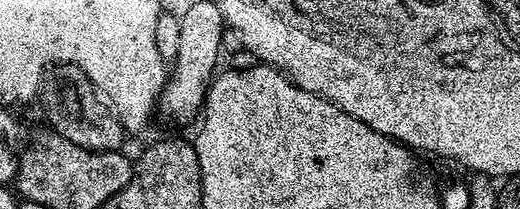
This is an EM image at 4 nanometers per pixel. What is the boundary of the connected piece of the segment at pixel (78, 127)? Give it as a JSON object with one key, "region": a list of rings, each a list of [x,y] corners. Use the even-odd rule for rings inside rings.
{"region":[[[71,65],[57,66],[45,78],[38,99],[44,102],[47,126],[66,137],[66,141],[74,141],[74,145],[87,151],[119,151],[125,146],[126,132],[120,119],[112,112],[111,103],[100,94],[90,77],[82,73],[82,69]]]}

